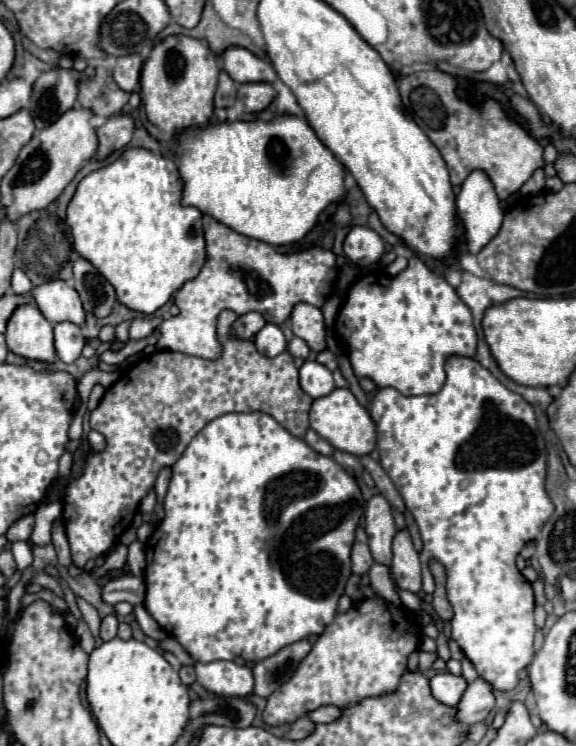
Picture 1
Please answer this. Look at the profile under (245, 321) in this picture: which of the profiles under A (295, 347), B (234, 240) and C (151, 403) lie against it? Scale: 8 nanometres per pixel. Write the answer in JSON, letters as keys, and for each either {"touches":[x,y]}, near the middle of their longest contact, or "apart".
{"A":"apart","B":{"touches":[257,312]},"C":{"touches":[234,332]}}

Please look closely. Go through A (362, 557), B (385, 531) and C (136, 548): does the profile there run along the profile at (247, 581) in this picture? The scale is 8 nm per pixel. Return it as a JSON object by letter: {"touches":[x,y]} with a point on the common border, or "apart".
{"A":{"touches":[351,547]},"B":{"touches":[364,511]},"C":{"touches":[144,559]}}

